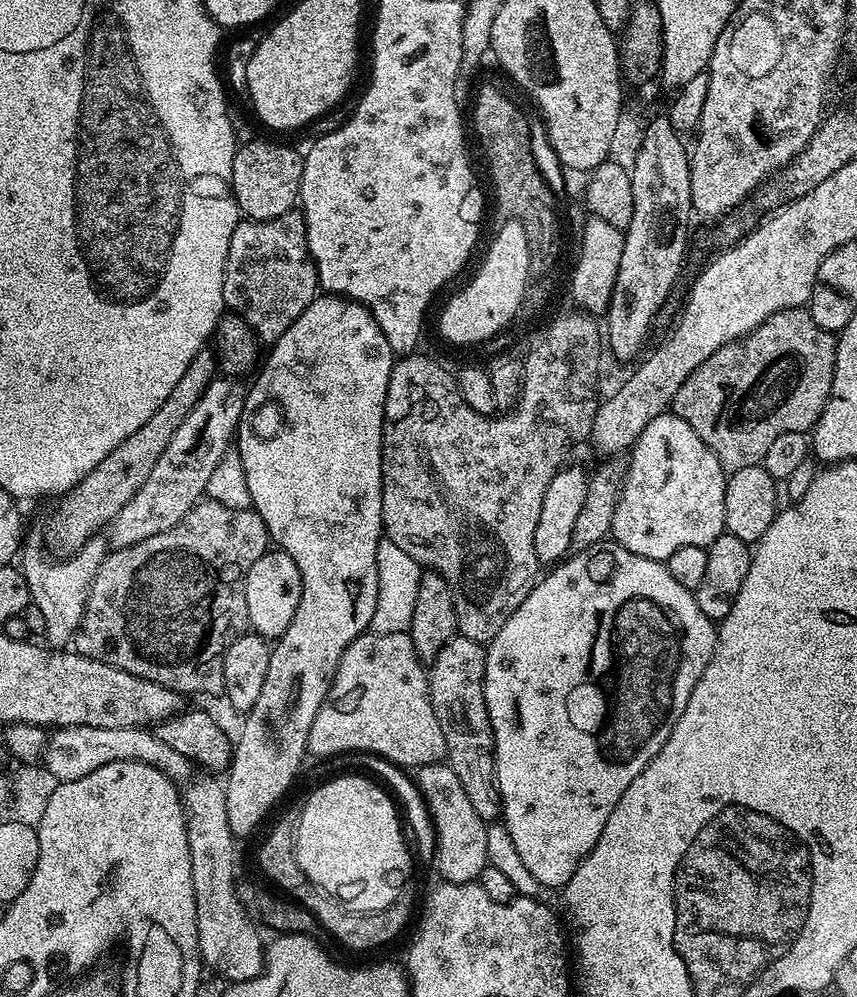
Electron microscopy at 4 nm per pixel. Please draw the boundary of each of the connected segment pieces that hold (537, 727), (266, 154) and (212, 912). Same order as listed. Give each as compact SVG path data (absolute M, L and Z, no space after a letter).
M615 542L595 544L569 555L549 572L552 573L545 580L543 577L533 584L526 602L522 602L522 606L514 610L514 614L500 627L492 643L487 645L484 658L484 697L496 747L496 788L500 792L502 823L510 838L514 838L514 847L522 857L522 863L530 869L530 874L534 874L534 878L538 878L545 889L560 890L570 882L576 867L588 857L590 850L598 842L612 808L620 801L620 795L624 793L626 786L630 786L630 782L638 778L641 770L656 757L658 750L662 750L666 738L670 738L678 718L682 718L682 710L686 710L686 702L690 702L694 686L698 686L698 678L702 678L706 666L712 661L712 655L716 653L718 628L714 621L702 614L702 610L698 610L694 593L670 578L667 563L642 558Z
M268 140L241 143L232 163L232 196L249 220L273 220L297 207L304 162L301 153Z
M216 778L208 779L212 780L192 780L185 788L182 788L184 825L190 846L190 878L194 878L194 902L196 903L200 959L207 967L209 964L218 975L225 976L225 981L249 980L257 976L264 968L266 940L260 937L261 929L253 923L244 907L241 906L240 899L236 896L238 883L238 875L236 876L237 841L228 825L224 784L216 781L219 780Z

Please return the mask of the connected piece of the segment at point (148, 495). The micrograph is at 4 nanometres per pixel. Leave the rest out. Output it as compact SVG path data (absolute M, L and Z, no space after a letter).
M216 378L198 399L190 414L187 414L162 458L150 470L150 478L142 482L142 490L118 510L110 525L113 549L125 548L131 544L142 542L146 538L154 538L154 534L162 534L162 530L170 530L208 491L210 474L229 455L231 445L236 439L236 430L240 427L240 415L244 409L245 389L239 388L232 378Z

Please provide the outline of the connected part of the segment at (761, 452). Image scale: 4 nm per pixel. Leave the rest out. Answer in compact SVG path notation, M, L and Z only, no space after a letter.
M807 307L783 309L747 336L706 358L686 382L682 382L670 408L678 418L690 422L694 434L706 442L708 449L719 458L720 465L734 473L742 470L742 466L761 463L780 434L811 433L832 393L835 357L836 336L822 331Z

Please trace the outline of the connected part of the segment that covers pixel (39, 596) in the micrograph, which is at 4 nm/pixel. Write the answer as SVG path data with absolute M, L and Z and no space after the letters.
M25 547L22 552L22 560L24 556L22 571L24 581L28 584L30 603L42 610L45 619L43 639L48 639L47 643L53 649L63 649L73 643L76 632L80 628L88 601L88 591L92 579L100 569L100 560L96 558L83 560L83 555L77 554L63 562L56 562L60 564L51 564L38 549L27 548Z

